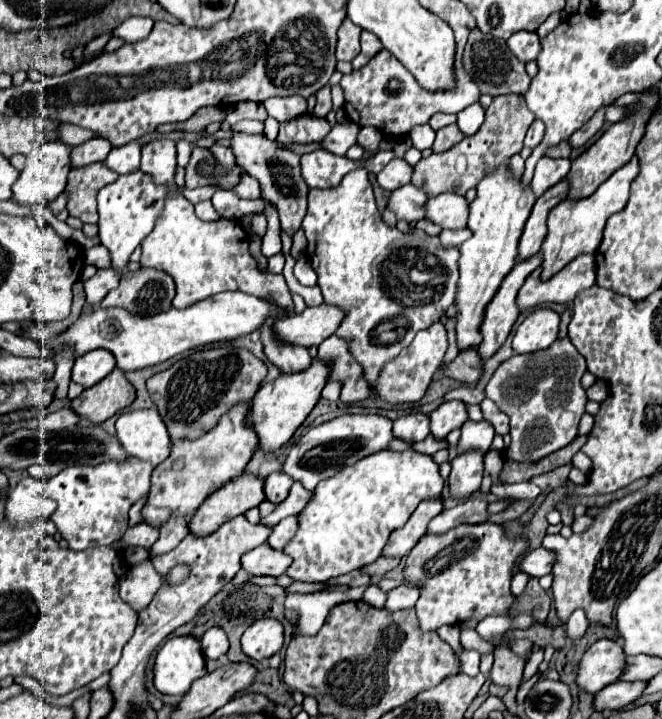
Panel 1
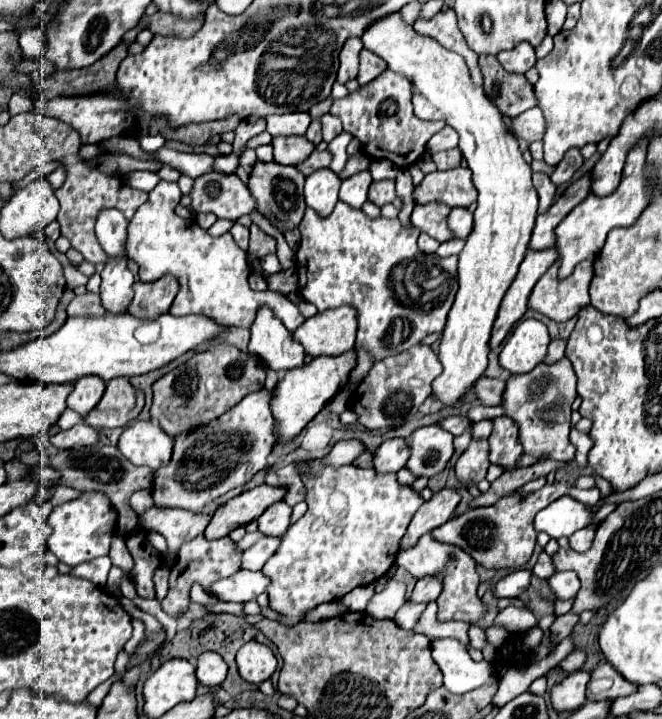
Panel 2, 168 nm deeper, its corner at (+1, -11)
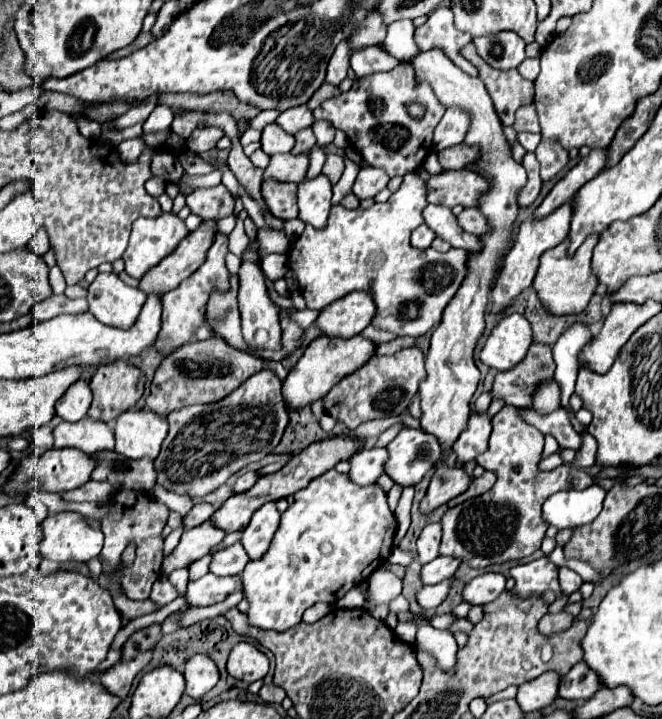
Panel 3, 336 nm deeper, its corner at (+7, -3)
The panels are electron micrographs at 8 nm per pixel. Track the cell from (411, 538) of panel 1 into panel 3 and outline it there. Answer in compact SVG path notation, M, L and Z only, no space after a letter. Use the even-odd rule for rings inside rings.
M445 463L435 469L435 475L431 479L431 485L425 493L425 497L419 503L419 511L423 515L429 515L437 507L449 503L457 495L461 495L469 487L469 477L465 475L463 467L457 465L455 469L449 469Z

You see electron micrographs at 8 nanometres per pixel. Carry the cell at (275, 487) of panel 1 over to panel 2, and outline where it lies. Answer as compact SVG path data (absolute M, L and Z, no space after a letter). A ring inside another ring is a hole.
M279 501L277 505L271 505L259 519L259 533L265 537L283 537L289 527L291 507L285 501Z

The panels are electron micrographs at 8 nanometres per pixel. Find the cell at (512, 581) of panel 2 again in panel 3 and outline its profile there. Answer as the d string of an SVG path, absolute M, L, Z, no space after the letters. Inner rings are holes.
M483 573L465 585L463 597L471 605L491 603L493 599L497 599L497 595L501 595L501 591L505 591L505 583L507 577L503 573Z

